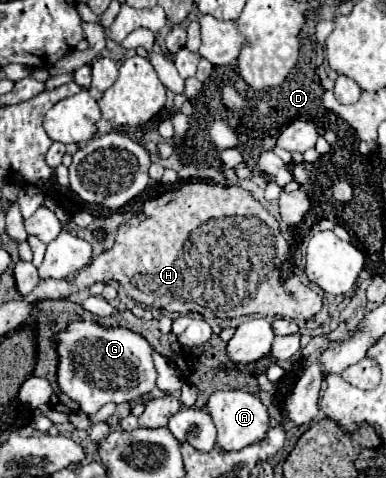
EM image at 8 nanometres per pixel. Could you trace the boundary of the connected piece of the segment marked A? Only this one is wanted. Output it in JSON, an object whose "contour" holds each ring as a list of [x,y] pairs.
{"contour":[[[230,389],[230,391],[216,391],[208,405],[206,405],[208,413],[214,419],[214,425],[218,429],[218,439],[216,443],[224,449],[224,451],[240,451],[248,445],[254,445],[258,441],[262,441],[270,429],[270,415],[268,415],[268,407],[252,393],[242,391],[242,389]]]}

